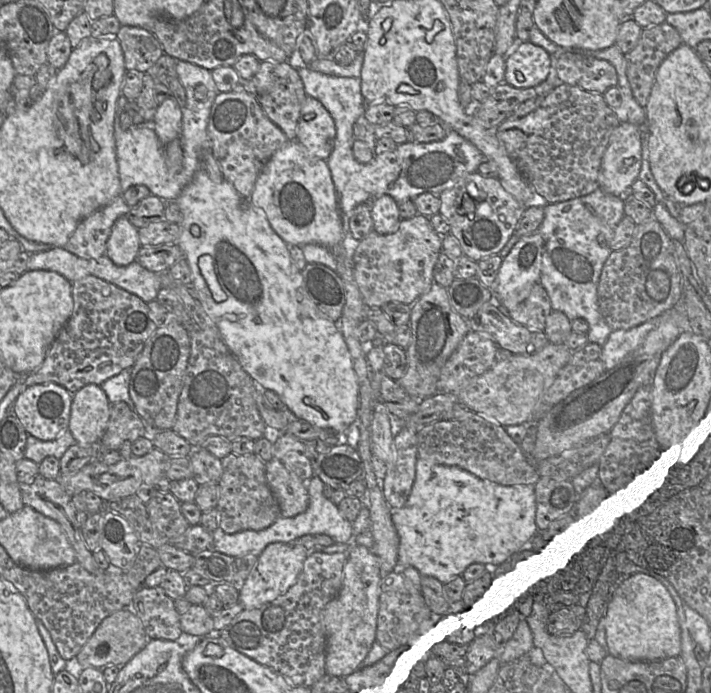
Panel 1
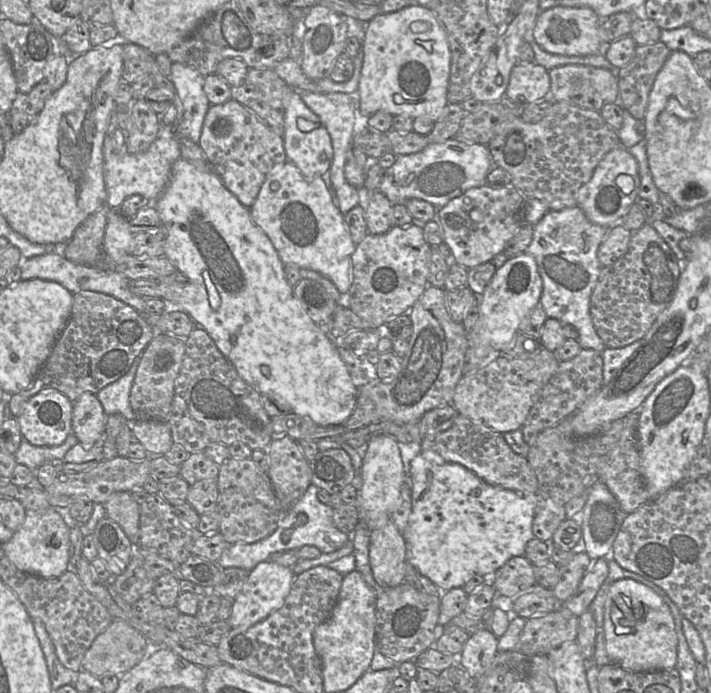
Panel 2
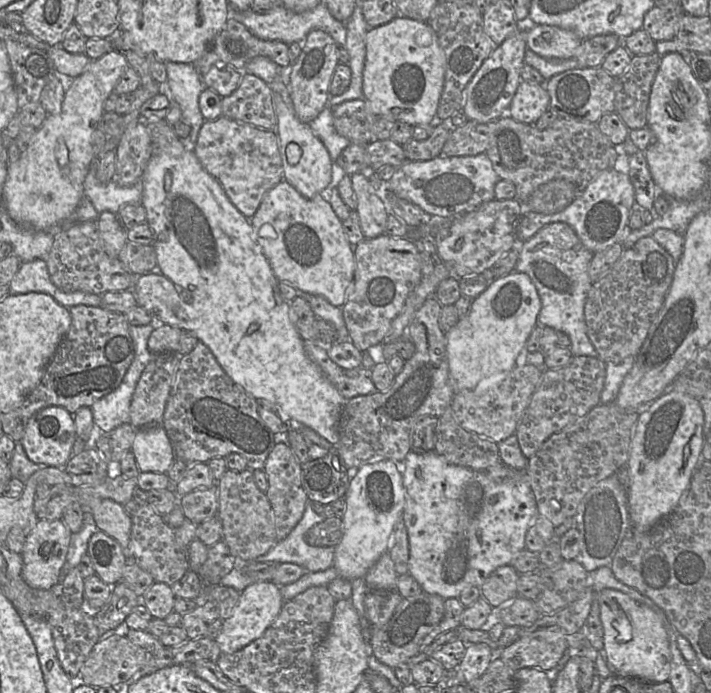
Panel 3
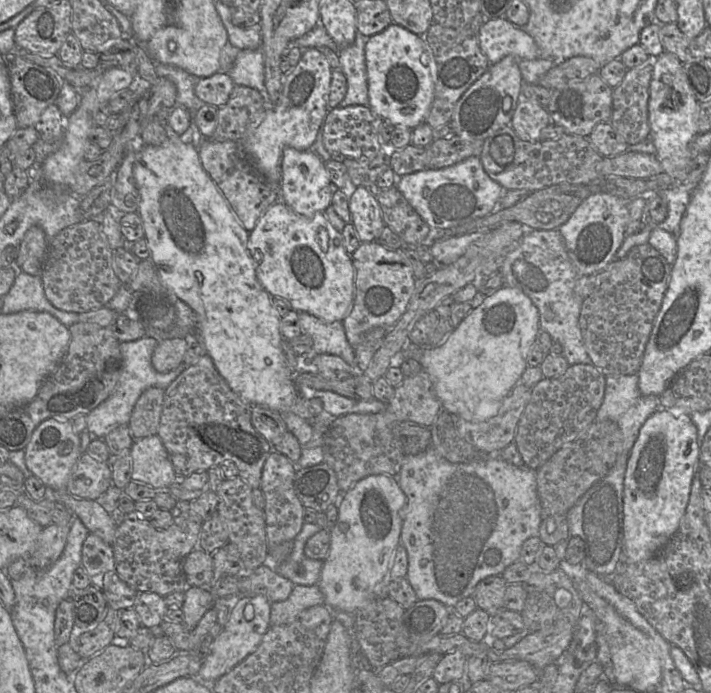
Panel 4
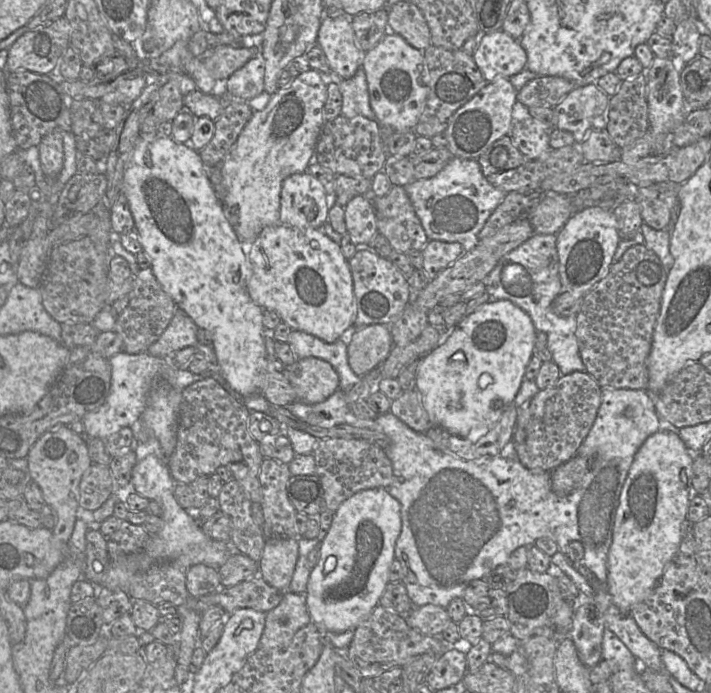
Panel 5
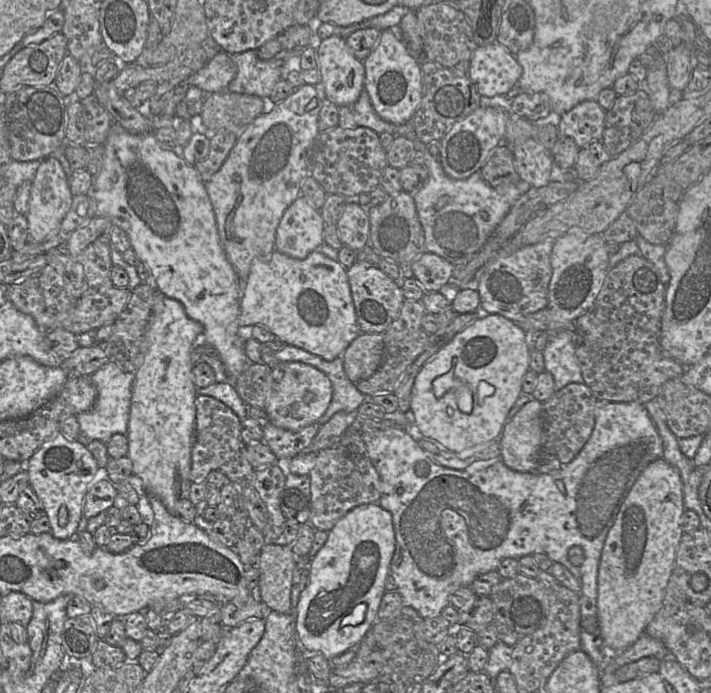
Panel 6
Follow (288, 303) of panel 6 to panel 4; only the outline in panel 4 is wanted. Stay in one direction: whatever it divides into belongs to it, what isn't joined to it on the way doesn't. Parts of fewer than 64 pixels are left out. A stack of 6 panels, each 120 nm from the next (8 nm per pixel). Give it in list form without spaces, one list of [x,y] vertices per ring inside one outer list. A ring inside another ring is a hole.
[[[277,201],[250,232],[248,249],[262,287],[272,297],[288,300],[291,310],[307,312],[326,322],[343,322],[348,315],[355,296],[352,255],[345,249],[342,233],[331,225],[324,212],[306,217]],[[320,230],[326,230],[328,235],[327,251],[323,251],[318,243]]]

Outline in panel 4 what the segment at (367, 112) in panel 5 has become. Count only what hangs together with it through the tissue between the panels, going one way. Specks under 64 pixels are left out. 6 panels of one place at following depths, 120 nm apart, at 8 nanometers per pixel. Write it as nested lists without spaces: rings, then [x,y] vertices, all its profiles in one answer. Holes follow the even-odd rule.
[[[358,32],[355,41],[340,49],[340,70],[346,77],[347,92],[339,107],[362,105],[370,107],[365,60],[366,38]]]

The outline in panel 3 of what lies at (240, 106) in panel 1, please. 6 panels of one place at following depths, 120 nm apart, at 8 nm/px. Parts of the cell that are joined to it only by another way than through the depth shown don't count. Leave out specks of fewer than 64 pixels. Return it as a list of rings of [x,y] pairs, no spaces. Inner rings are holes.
[[[220,116],[213,121],[204,121],[194,153],[203,168],[220,183],[231,203],[249,220],[260,207],[265,194],[283,180],[275,130],[263,130]]]

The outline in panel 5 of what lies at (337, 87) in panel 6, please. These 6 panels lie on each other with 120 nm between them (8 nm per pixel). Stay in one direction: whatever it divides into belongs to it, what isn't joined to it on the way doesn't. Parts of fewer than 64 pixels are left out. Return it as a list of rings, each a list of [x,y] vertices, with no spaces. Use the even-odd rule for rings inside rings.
[[[348,15],[324,16],[317,43],[327,57],[331,73],[341,79],[353,77],[363,64],[364,52],[357,44],[352,19]]]

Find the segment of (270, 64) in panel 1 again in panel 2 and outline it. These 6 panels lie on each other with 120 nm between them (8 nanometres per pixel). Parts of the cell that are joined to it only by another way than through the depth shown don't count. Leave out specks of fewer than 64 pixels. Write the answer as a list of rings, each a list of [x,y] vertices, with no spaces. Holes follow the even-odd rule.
[[[252,68],[243,83],[231,87],[231,99],[249,109],[283,138],[286,87],[289,86],[273,69]]]

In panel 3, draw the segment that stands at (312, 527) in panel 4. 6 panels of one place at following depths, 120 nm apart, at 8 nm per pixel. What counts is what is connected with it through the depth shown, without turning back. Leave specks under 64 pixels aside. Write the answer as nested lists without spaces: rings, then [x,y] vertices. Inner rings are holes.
[[[308,500],[304,514],[295,528],[283,540],[277,541],[266,554],[259,556],[256,562],[294,563],[308,572],[319,572],[333,566],[335,547],[315,547],[309,545],[305,535],[315,525],[326,519],[312,509]]]

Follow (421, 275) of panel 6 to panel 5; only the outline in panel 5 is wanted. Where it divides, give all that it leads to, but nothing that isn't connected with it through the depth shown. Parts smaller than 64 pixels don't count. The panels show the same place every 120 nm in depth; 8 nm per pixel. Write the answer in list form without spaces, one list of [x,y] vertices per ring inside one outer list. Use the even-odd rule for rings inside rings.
[[[429,240],[422,251],[423,269],[428,283],[438,274],[454,263],[464,253],[464,246],[459,242]]]

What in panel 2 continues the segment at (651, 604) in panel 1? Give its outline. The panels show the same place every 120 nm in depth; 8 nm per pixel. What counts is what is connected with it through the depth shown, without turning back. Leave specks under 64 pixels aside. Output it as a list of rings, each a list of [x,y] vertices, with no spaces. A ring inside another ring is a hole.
[[[624,578],[610,586],[604,604],[603,634],[610,661],[625,670],[648,672],[676,665],[678,637],[673,615],[663,598],[646,584]],[[627,613],[632,615],[632,629],[622,631],[623,622],[629,622]]]

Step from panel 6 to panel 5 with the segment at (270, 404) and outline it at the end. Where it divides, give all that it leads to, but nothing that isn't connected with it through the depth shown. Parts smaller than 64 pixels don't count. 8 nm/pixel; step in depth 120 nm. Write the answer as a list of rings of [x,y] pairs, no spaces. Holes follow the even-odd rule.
[[[309,357],[285,366],[283,374],[296,392],[296,400],[318,404],[330,397],[339,386],[339,377],[326,361]]]

